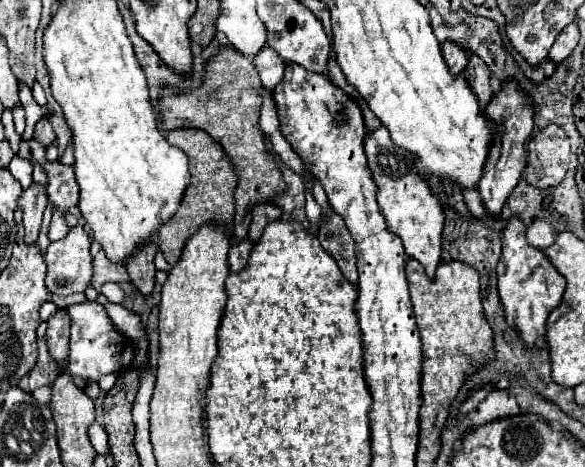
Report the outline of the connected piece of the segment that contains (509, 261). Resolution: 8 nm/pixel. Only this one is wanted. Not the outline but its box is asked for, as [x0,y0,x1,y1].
[498,216,566,346]

